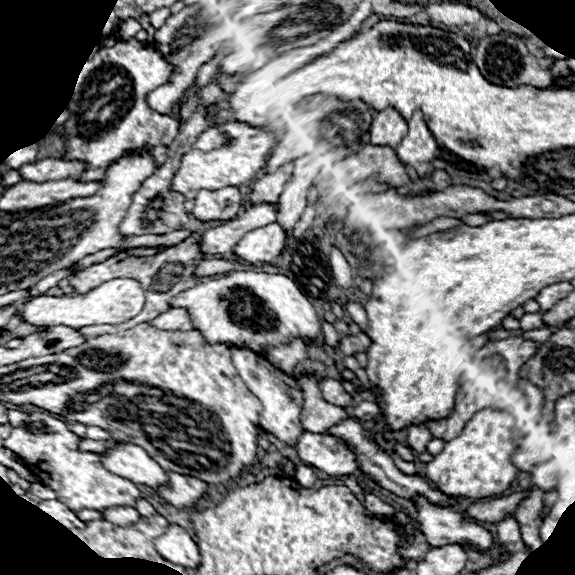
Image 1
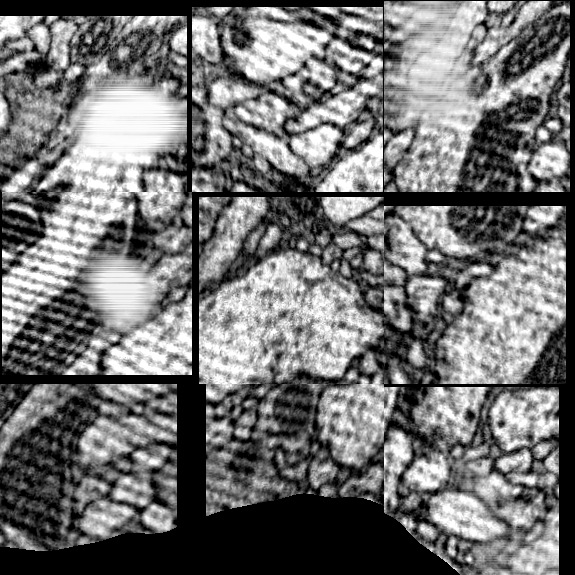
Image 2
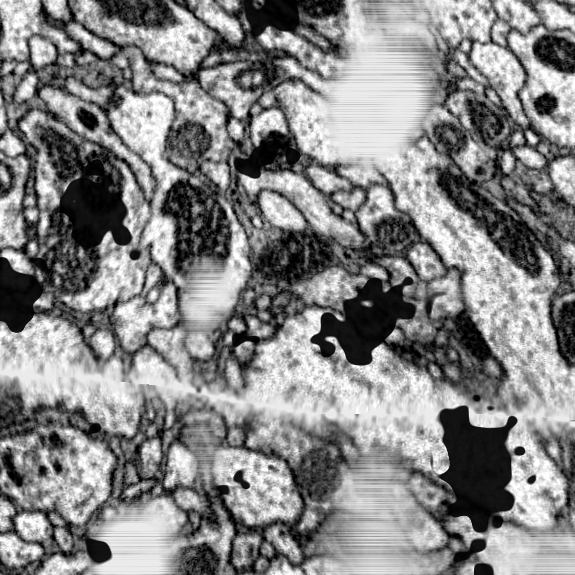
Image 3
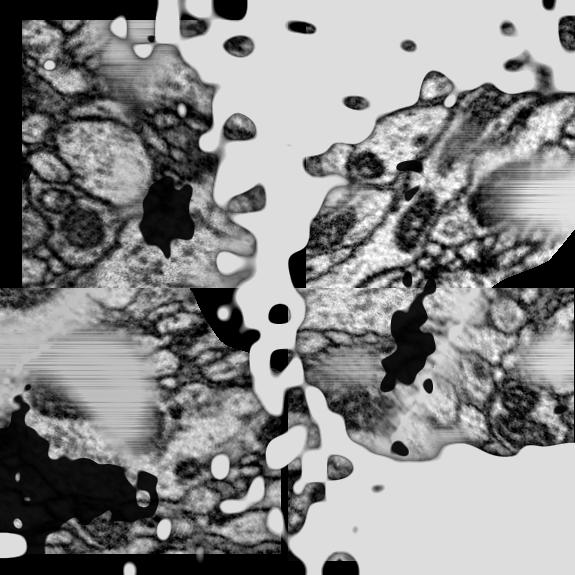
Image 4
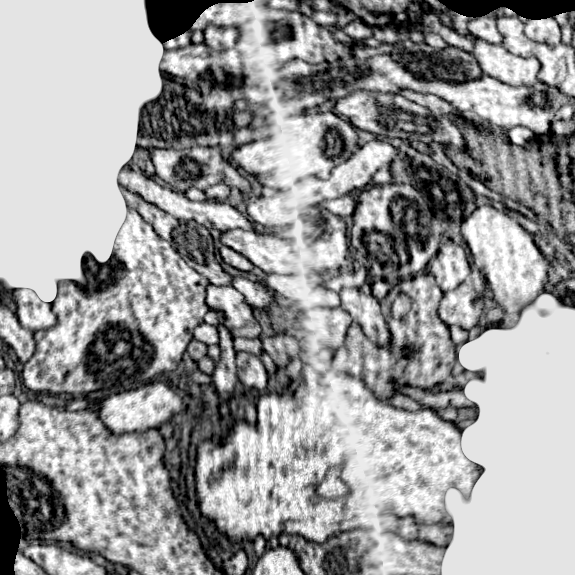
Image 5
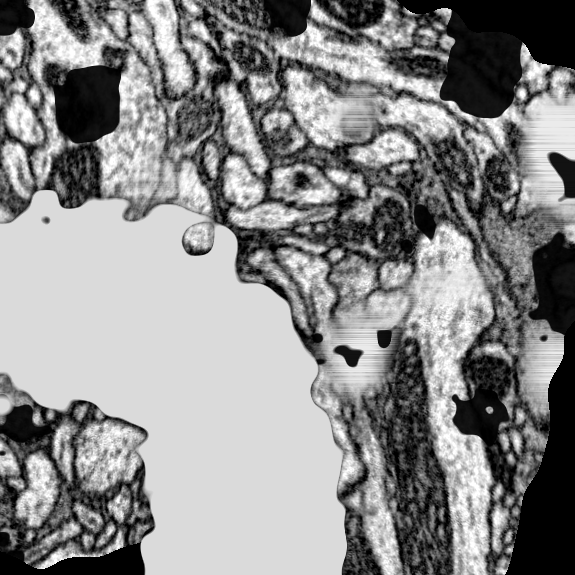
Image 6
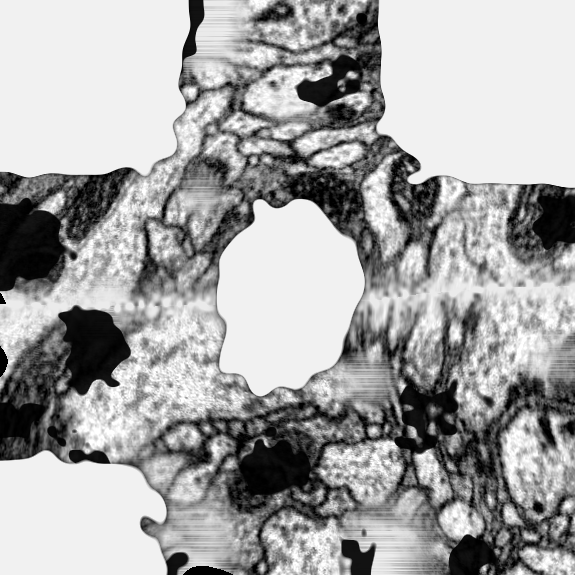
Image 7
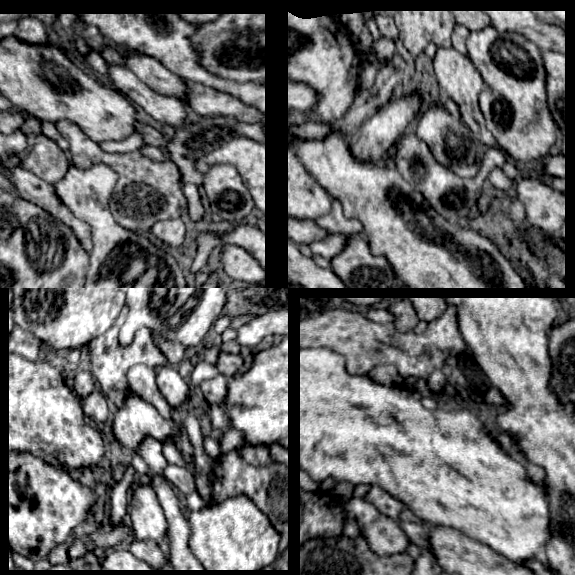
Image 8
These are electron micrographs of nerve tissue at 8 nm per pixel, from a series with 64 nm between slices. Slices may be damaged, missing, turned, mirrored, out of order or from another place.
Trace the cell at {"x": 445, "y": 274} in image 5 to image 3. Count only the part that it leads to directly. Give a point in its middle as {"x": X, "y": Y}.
{"x": 428, "y": 266}

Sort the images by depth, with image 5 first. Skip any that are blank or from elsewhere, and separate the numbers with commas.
5, 4, 6, 2, 1, 7, 3, 8

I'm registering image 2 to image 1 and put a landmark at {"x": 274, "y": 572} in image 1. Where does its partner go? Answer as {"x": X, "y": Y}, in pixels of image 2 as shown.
{"x": 548, "y": 341}

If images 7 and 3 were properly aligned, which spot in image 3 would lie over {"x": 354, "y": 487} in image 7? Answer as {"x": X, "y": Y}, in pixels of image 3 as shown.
{"x": 261, "y": 511}

